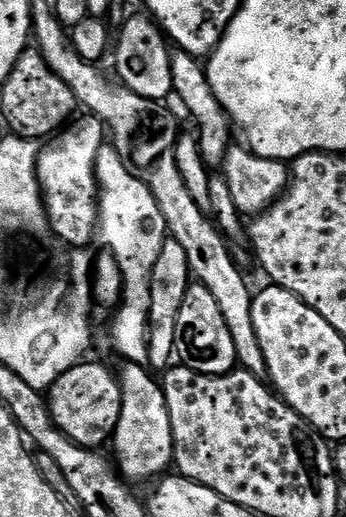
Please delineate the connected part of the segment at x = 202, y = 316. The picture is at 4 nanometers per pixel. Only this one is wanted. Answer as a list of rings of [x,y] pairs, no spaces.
[[[190,283],[183,297],[183,307],[179,309],[179,319],[175,325],[175,356],[184,367],[208,376],[222,376],[238,367],[235,338],[231,338],[227,321],[207,286]]]

